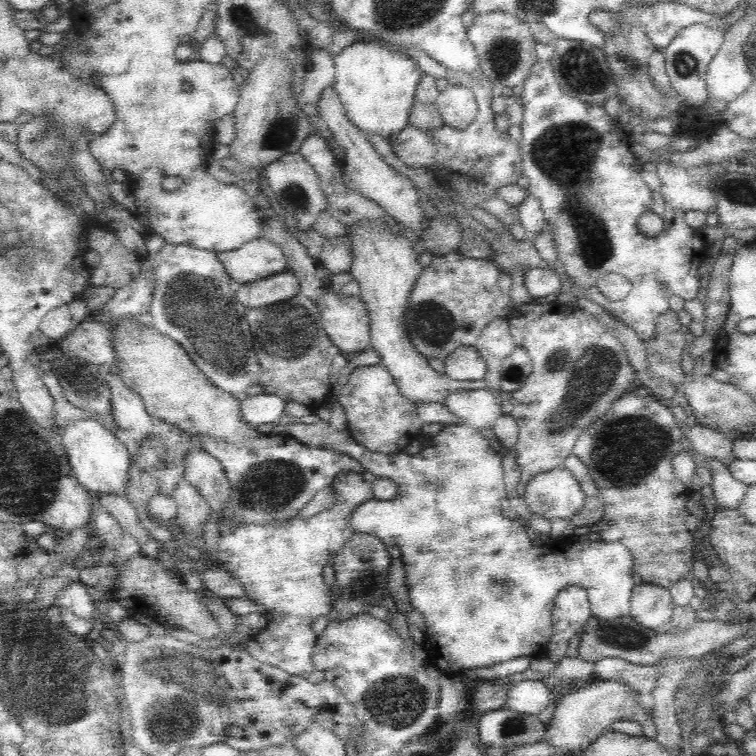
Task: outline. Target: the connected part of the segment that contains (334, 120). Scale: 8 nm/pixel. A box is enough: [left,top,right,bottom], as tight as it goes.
[318,86,428,236]

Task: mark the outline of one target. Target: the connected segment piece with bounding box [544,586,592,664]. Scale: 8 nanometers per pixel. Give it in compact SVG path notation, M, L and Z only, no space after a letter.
M576 586L564 588L554 604L552 640L548 642L544 658L558 664L570 648L570 638L582 632L588 626L590 618L592 618L592 604L588 600L588 592Z

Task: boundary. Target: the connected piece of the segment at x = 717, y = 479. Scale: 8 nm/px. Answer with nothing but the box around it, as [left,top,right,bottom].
[706,458,748,510]

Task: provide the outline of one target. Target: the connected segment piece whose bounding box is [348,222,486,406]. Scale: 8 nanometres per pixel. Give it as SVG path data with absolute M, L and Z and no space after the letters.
M356 222L354 226L350 226L350 240L352 240L352 248L354 248L354 262L350 268L350 274L354 276L354 280L360 284L360 298L364 300L366 310L370 312L370 348L374 348L380 356L380 364L388 368L388 372L392 374L392 378L396 380L400 394L414 402L414 404L440 404L444 406L446 398L454 392L462 392L462 390L486 390L486 380L454 380L448 374L440 374L436 370L430 368L428 358L422 356L416 346L412 344L412 340L408 338L408 328L404 326L404 314L410 302L410 294L412 288L416 288L416 282L420 278L420 274L424 272L424 268L418 262L416 252L412 250L414 246L410 244L408 238L400 236L400 234L386 234L384 228L388 224L382 222Z

